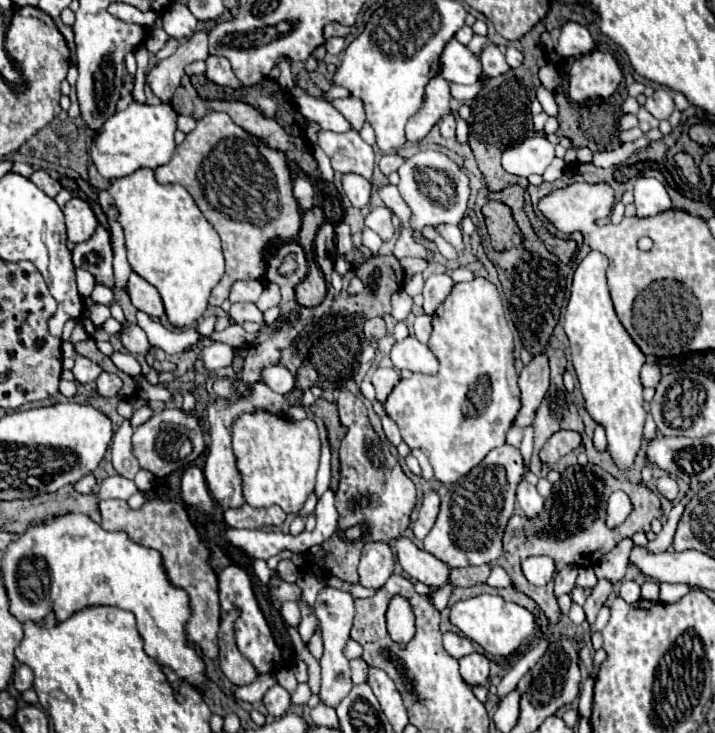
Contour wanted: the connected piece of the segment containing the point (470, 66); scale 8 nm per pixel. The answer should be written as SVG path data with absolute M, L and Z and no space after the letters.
M453 38L441 54L441 76L453 84L475 84L483 76L481 60Z

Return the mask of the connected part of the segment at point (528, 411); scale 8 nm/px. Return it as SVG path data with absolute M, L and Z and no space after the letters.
M541 354L541 358L533 358L519 374L519 388L521 388L521 410L515 418L515 424L525 428L533 422L535 410L541 404L547 388L549 388L549 364L547 356Z

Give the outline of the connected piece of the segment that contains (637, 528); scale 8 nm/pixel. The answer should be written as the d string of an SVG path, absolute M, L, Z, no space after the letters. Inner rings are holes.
M587 464L587 466L571 466L561 474L561 480L555 484L559 488L555 488L557 492L553 492L547 500L545 500L545 508L537 518L527 518L525 514L513 514L509 518L509 524L505 528L503 534L503 556L499 556L495 562L491 564L483 564L483 566L467 566L467 568L453 568L451 570L451 584L453 586L475 586L475 584L485 584L489 572L493 566L503 566L503 570L509 574L513 586L527 594L529 598L533 598L541 610L545 612L545 616L549 618L549 622L557 622L561 612L557 602L553 600L553 590L547 588L537 588L537 586L529 586L525 576L521 574L521 562L529 556L551 556L555 560L555 568L563 568L567 564L579 564L579 566L589 566L591 560L601 554L611 552L623 538L633 536L635 532L649 532L649 524L653 518L661 516L661 506L655 498L655 494L651 490L647 490L641 484L631 484L631 482L619 482L615 480L609 472L605 472L601 466L597 464ZM615 490L627 490L629 498L633 502L633 512L631 516L625 520L625 524L621 524L615 530L609 530L603 522L605 518L605 502L607 496Z

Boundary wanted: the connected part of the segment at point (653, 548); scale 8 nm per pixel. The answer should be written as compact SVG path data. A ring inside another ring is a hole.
M685 496L683 500L679 500L679 502L673 506L673 510L669 512L669 520L667 520L667 524L663 526L663 530L657 534L657 538L655 538L653 542L647 542L645 550L647 550L649 554L661 554L661 552L667 552L667 550L669 550L669 546L671 546L671 542L673 542L673 534L675 534L677 522L679 522L679 518L681 518L681 514L683 514L683 508L685 508L685 504L689 502L689 498L691 498L691 496Z

